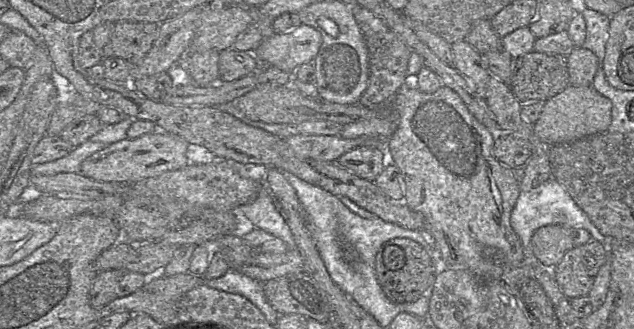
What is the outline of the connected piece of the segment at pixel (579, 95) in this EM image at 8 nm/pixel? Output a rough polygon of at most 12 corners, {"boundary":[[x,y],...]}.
{"boundary":[[569,85],[533,124],[546,146],[607,132],[612,103]]}

